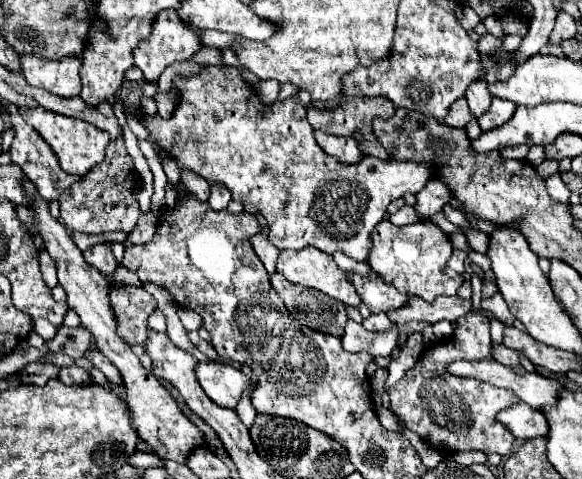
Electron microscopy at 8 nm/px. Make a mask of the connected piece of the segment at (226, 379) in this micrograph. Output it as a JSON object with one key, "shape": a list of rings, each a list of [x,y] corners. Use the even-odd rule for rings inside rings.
{"shape":[[[198,362],[196,376],[204,392],[212,402],[222,408],[236,408],[246,390],[254,390],[256,384],[234,366],[222,366],[216,362]]]}

